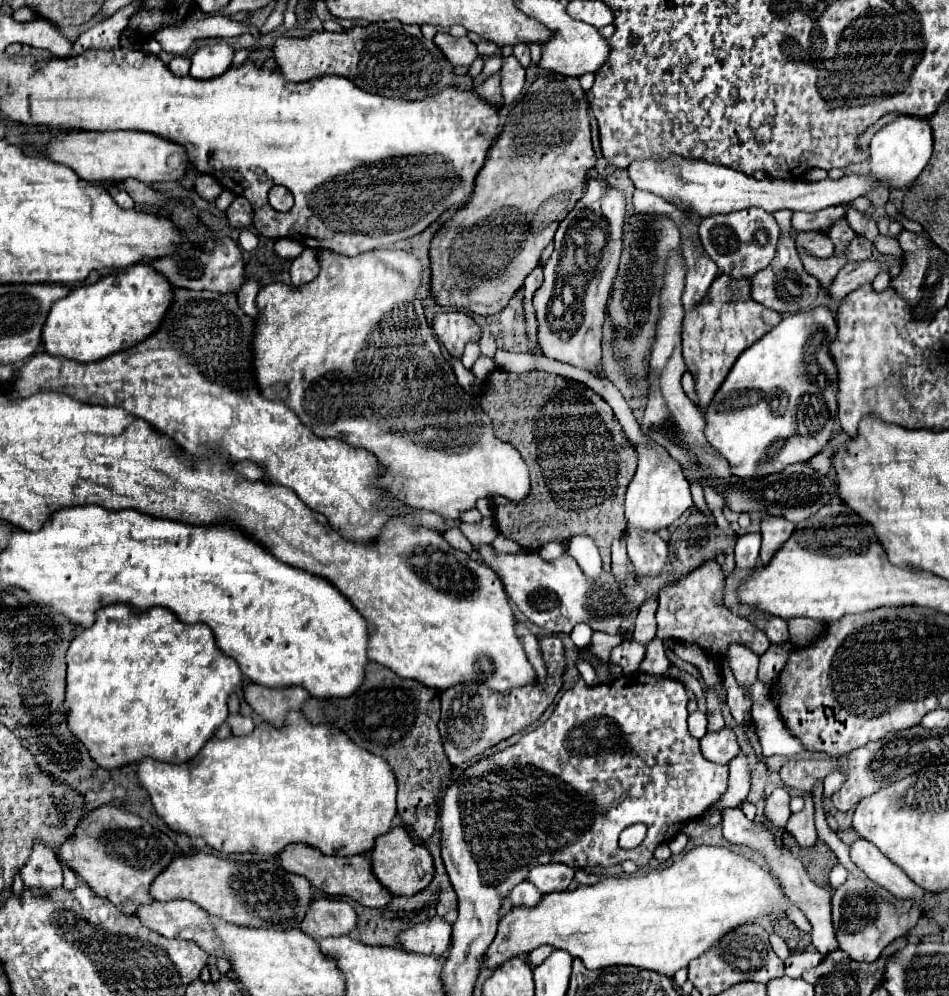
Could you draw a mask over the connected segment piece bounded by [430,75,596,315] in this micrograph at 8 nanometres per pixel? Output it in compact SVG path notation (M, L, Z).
M556 75L556 79L552 77L538 77L532 87L528 89L528 93L524 95L522 101L518 101L514 105L514 109L510 111L506 123L504 123L504 129L500 133L500 137L496 139L496 143L490 147L488 151L488 157L486 157L486 163L484 167L478 171L476 175L476 183L474 183L474 191L470 195L470 199L466 201L466 205L462 205L440 229L438 233L434 235L432 243L430 243L430 293L434 297L434 301L442 307L464 307L472 313L478 313L478 315L494 315L494 313L500 313L508 301L512 299L512 295L522 287L526 275L538 267L540 263L540 253L542 249L552 243L554 239L554 233L560 225L560 221L574 209L576 201L582 199L584 195L584 185L586 185L586 171L590 167L594 167L596 163L596 155L594 155L594 149L592 149L592 141L590 141L590 123L588 123L588 99L586 99L586 93L582 91L578 79L574 77L562 77L562 75Z

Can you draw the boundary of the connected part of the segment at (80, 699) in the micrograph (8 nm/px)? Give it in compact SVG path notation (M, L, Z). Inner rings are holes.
M120 603L102 607L98 611L96 623L92 627L84 629L82 633L78 633L72 639L72 643L68 647L68 653L66 653L66 663L68 663L66 697L64 697L64 707L68 711L66 723L70 727L70 731L80 739L80 743L84 743L88 747L90 757L104 769L118 769L118 767L124 767L128 763L138 763L144 757L166 761L166 763L190 761L204 747L204 743L214 735L214 731L226 721L226 717L228 717L226 701L228 701L230 693L234 693L238 687L244 685L244 677L240 673L238 663L234 659L222 655L222 651L214 643L214 635L212 635L208 625L204 625L204 623L184 625L172 611L168 611L164 607L154 607L146 613L134 613L128 605L120 605Z

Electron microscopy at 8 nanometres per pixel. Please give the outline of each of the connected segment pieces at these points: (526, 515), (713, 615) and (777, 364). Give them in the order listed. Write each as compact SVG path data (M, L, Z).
M496 369L486 381L492 389L480 395L480 407L490 415L496 439L518 449L530 469L530 495L522 503L510 503L502 495L494 495L494 521L498 531L514 539L524 549L538 549L544 543L564 543L578 533L590 535L602 555L604 569L610 571L610 545L614 541L614 525L624 523L624 495L636 471L636 449L628 443L610 405L590 387L550 373L528 371L510 373Z
M702 563L698 571L690 571L686 579L678 579L678 583L668 583L660 589L660 607L656 613L658 621L658 639L662 641L686 641L696 643L712 655L722 655L730 643L742 643L750 647L756 655L762 655L768 649L768 637L748 619L734 615L722 603L722 571L720 565Z
M828 307L802 311L784 317L770 333L748 347L730 369L718 393L706 407L706 439L726 457L730 473L740 479L760 479L786 469L792 463L802 463L818 455L832 437L838 411L836 365L828 353L830 339L836 337L836 319Z

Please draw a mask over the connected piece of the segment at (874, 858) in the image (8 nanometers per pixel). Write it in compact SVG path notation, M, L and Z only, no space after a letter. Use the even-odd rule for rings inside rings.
M856 839L850 845L850 859L866 873L868 879L882 885L892 895L900 899L918 899L918 903L922 903L924 889L910 881L900 867L894 867L894 863L890 863L876 845L870 845L866 839Z

